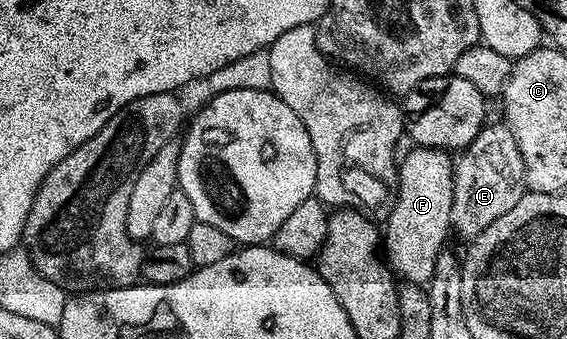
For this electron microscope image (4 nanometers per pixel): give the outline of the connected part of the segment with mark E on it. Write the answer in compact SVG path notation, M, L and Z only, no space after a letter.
M504 121L492 122L482 126L479 136L475 136L475 140L471 140L471 144L460 151L453 167L451 230L456 237L458 234L464 240L477 238L487 224L495 224L499 216L511 212L511 208L515 208L515 204L519 204L527 192L525 165L515 136Z

